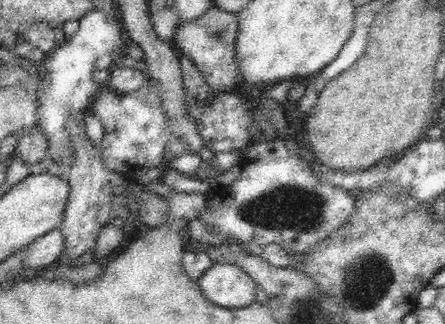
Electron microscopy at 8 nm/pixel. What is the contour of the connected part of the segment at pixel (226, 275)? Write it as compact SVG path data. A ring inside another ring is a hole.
M214 263L197 285L207 301L221 307L245 307L255 300L255 282L237 264Z

